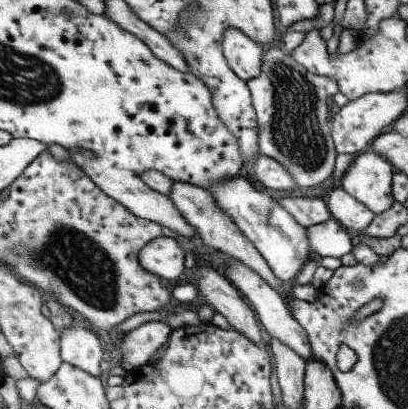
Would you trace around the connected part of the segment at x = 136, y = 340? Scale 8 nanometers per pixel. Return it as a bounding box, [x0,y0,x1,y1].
[120,321,176,371]

